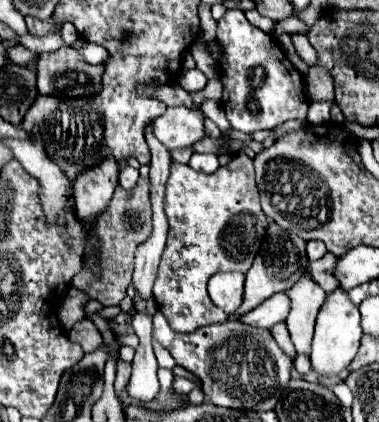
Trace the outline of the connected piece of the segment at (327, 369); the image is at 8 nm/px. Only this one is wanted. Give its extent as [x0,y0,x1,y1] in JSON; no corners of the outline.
[310,288,362,376]

